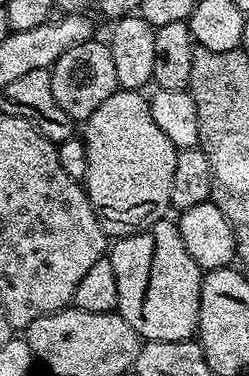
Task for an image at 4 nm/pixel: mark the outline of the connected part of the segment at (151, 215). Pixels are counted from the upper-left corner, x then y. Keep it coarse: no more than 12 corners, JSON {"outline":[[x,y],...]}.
{"outline":[[117,90],[82,124],[112,238],[165,219],[178,149]]}

